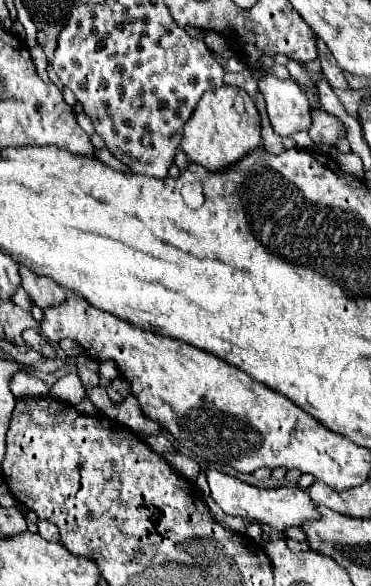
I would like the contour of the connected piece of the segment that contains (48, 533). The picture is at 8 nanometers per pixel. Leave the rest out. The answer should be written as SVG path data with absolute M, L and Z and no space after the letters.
M39 520L37 526L39 526L39 536L43 536L45 540L49 540L49 542L57 542L59 540L59 530L57 530L55 524L51 524L47 520Z

